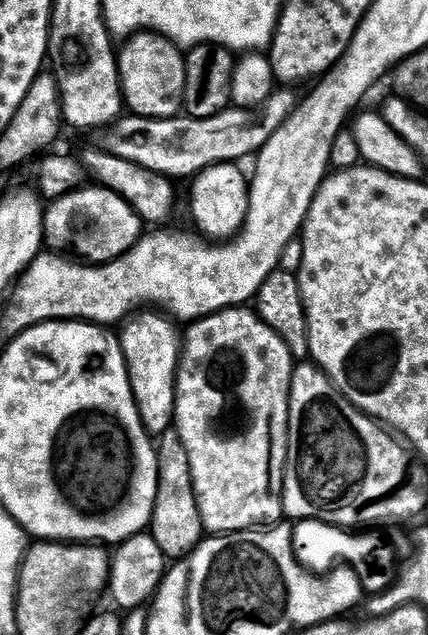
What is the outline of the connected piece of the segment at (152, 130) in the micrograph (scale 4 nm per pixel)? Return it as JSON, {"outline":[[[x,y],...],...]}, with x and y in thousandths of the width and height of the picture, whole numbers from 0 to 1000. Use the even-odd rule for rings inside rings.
{"outline":[[[664,135],[638,143],[636,151],[605,170],[582,173],[535,167],[521,176],[470,189],[453,189],[437,180],[400,189],[292,181],[266,205],[280,219],[266,228],[266,238],[290,252],[395,280],[449,280],[502,258],[561,255],[568,246],[586,247],[605,241],[617,225],[664,197],[668,186],[678,186],[696,162],[696,151],[680,143],[687,145],[680,137]]]}

